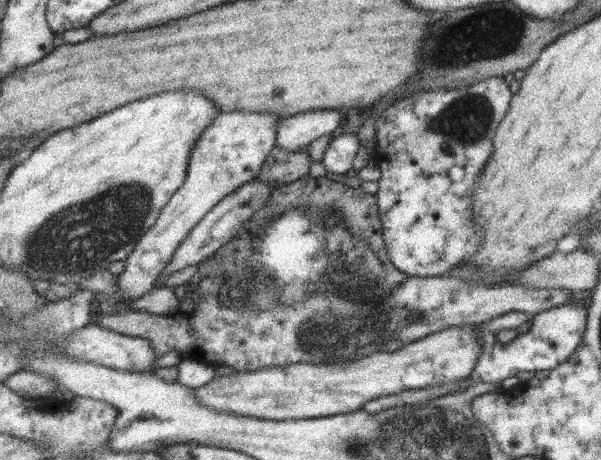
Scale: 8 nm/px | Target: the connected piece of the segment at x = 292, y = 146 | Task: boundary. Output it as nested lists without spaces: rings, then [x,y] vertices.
[[[315,109],[280,117],[273,147],[285,151],[306,148],[319,136],[337,133],[341,113],[336,109]]]

